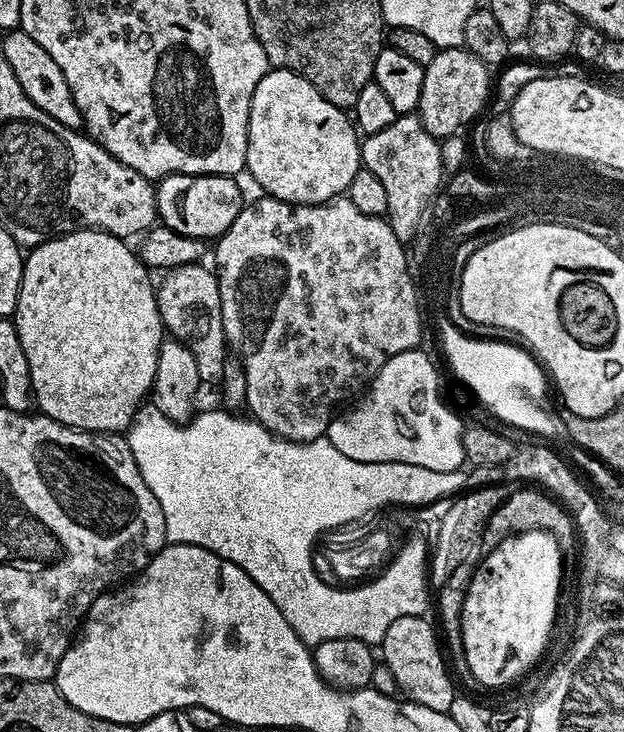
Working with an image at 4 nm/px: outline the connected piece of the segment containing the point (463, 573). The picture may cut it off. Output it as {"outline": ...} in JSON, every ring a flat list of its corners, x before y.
{"outline":[[497,483,495,486,483,486,465,491,446,506,449,507,440,520,438,536,436,540,433,539,429,557,429,577,435,583,442,582,438,592,438,608,443,620,440,628,450,654,452,652,458,656,463,653,461,608,464,606,468,583,484,556,484,534,490,515,513,491,509,483]]}

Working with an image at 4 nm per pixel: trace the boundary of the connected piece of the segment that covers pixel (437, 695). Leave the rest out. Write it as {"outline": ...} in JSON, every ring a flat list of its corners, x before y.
{"outline":[[424,616,398,618,386,630,382,645,382,663,388,666,396,679,399,691,413,704,421,704,430,710,448,712,458,694,458,688,452,685,452,676,448,673,448,664,444,661,442,640,437,629]]}

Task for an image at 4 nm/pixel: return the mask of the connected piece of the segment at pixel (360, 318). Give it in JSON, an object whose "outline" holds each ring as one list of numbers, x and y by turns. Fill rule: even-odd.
{"outline":[[267,194,261,197,261,200,256,200,253,204,252,201,245,203,238,218,234,218,232,225,214,244,216,247,214,268,222,298,222,330,229,349,244,363,247,411,259,420,262,426,266,426,266,430,270,430,275,436,281,436,284,440,301,442,319,440,327,433,334,413,341,407,340,399,351,388,367,389,378,374,378,370,382,370,389,356,411,352,419,345,416,343,420,340,422,321,416,317,415,301,406,298,412,285,407,281,407,273,402,272,410,256,408,252,404,252,405,241,397,238,384,216,362,214,362,210,358,210,358,206,354,206,354,202,350,202,347,195,338,196,335,200,327,200,325,204,291,204,285,200,275,200]]}

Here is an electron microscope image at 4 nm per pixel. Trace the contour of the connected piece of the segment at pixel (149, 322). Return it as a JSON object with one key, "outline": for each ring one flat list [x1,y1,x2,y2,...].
{"outline":[[80,228,77,232,66,232,62,236,53,236,45,244,38,244,25,255,24,269,20,293,16,303,14,323,18,330,18,338,22,342,22,350,26,350,26,362,30,362,30,382,34,404,43,415,68,428,78,428,82,432,97,434,116,434,131,429,132,421,137,412,141,411,146,397,152,391,154,374,158,370,158,350,166,338,166,329,156,301,154,280,150,277,150,270,140,261,139,255,127,248,125,241,119,236,112,236,109,232,99,232,97,228]]}

